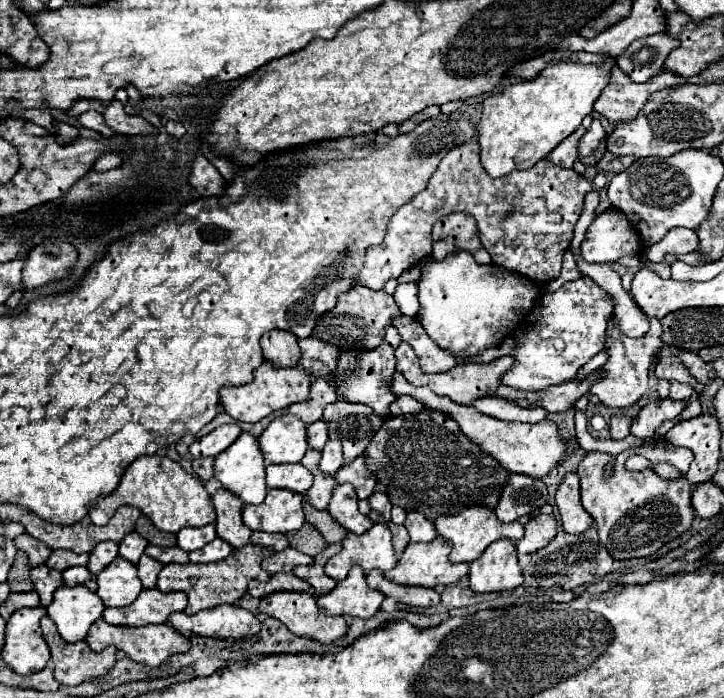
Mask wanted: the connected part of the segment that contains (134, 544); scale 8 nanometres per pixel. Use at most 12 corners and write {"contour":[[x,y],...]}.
{"contour":[[129,533],[119,543],[119,555],[137,565],[147,539]]}

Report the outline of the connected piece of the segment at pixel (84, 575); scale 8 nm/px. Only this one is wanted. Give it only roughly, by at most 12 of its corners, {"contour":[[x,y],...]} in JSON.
{"contour":[[87,567],[63,573],[65,585],[83,585],[95,591],[95,575]]}

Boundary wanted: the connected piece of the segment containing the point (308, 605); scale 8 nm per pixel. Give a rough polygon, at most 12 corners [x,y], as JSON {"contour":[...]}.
{"contour":[[281,591],[259,601],[259,613],[291,633],[329,645],[347,633],[309,593]]}

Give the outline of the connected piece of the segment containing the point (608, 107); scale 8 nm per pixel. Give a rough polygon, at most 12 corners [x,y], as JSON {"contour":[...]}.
{"contour":[[615,65],[595,103],[613,127],[633,121],[651,93],[687,79],[663,71],[635,83]]}

